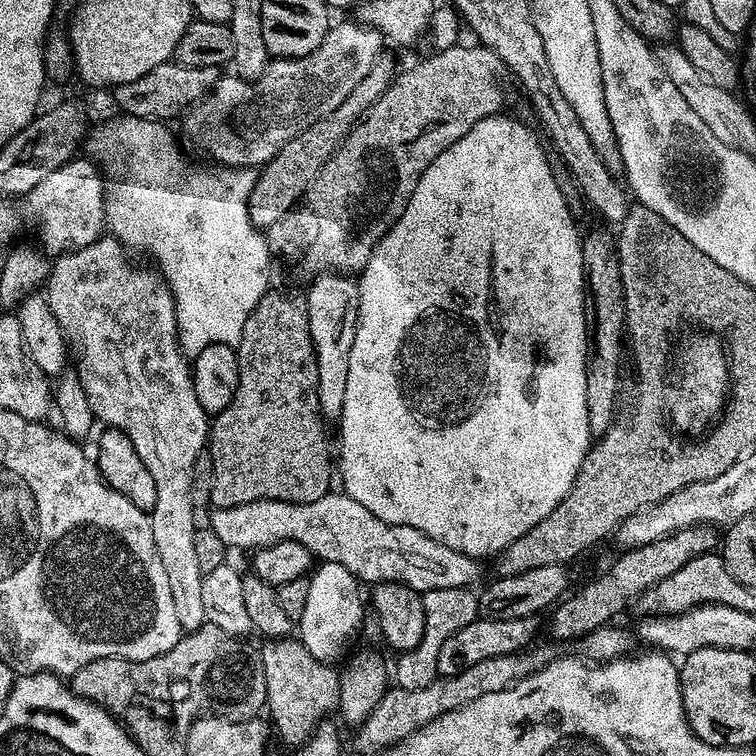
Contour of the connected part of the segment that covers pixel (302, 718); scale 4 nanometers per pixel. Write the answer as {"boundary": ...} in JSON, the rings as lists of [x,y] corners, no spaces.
{"boundary":[[[268,638],[263,641],[258,659],[262,662],[262,670],[266,678],[266,701],[267,715],[272,715],[270,719],[271,727],[291,746],[305,744],[312,737],[316,727],[321,720],[329,715],[328,711],[335,709],[340,702],[340,673],[331,663],[324,663],[314,655],[310,654],[306,646],[299,638]]]}

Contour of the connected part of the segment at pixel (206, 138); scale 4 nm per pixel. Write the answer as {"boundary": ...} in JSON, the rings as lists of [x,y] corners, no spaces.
{"boundary":[[[355,22],[355,24],[333,23],[331,27],[329,27],[324,41],[321,42],[310,54],[298,56],[296,58],[286,58],[285,60],[279,58],[269,59],[266,70],[257,80],[242,80],[236,78],[233,79],[234,82],[229,88],[224,85],[224,82],[217,82],[216,85],[213,86],[211,92],[209,92],[203,100],[193,104],[191,108],[183,113],[182,121],[184,120],[184,132],[194,143],[197,144],[198,147],[201,148],[202,151],[205,152],[206,155],[209,156],[210,159],[212,159],[212,162],[215,162],[217,165],[225,168],[251,169],[255,169],[257,166],[263,166],[267,164],[269,160],[272,160],[274,156],[278,154],[278,152],[282,150],[291,139],[294,139],[300,131],[306,130],[306,128],[310,126],[311,123],[314,123],[316,119],[320,119],[324,115],[330,114],[335,107],[340,106],[341,103],[345,101],[346,96],[353,90],[354,86],[358,85],[358,82],[360,82],[362,78],[366,78],[366,74],[369,73],[375,60],[385,51],[386,46],[384,45],[386,45],[386,40],[377,29],[367,27],[360,22]]]}

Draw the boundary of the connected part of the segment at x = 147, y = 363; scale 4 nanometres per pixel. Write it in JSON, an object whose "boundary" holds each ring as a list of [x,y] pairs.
{"boundary":[[[96,238],[93,239],[92,244],[86,245],[84,248],[73,248],[61,255],[57,255],[50,264],[50,271],[46,281],[46,289],[48,288],[46,297],[54,318],[63,328],[67,343],[74,349],[74,360],[80,363],[78,375],[82,386],[85,388],[86,398],[89,399],[95,419],[101,425],[117,428],[119,432],[123,432],[128,437],[128,441],[134,446],[138,456],[142,458],[146,470],[150,470],[150,478],[154,478],[154,486],[158,490],[158,498],[154,502],[150,513],[152,529],[154,530],[154,546],[158,550],[158,558],[162,558],[162,567],[165,568],[166,578],[170,582],[170,595],[174,597],[174,610],[178,614],[180,627],[184,632],[193,632],[201,628],[206,621],[204,619],[204,607],[202,606],[202,582],[204,581],[205,572],[198,566],[194,551],[194,534],[198,527],[198,521],[192,517],[194,499],[191,494],[190,478],[191,467],[194,466],[195,459],[198,458],[200,452],[205,451],[208,442],[210,416],[204,412],[201,403],[198,402],[198,397],[194,392],[192,369],[183,350],[180,349],[180,333],[176,330],[176,303],[172,297],[172,291],[168,289],[167,280],[160,275],[155,267],[147,266],[148,268],[143,268],[142,265],[135,264],[127,255],[131,256],[124,245],[119,240],[111,238],[105,238],[105,240]]]}

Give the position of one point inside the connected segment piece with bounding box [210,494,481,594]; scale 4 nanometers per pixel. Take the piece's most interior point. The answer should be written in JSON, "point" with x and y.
{"point":[336,529]}

